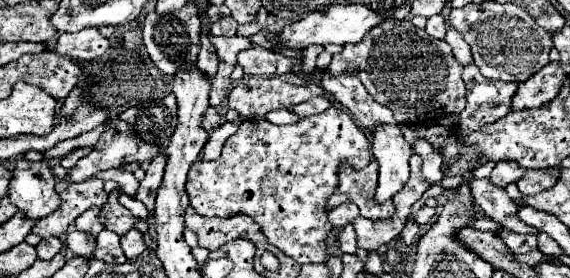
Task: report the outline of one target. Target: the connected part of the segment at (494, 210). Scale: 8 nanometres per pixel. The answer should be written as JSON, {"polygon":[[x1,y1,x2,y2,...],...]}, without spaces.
{"polygon":[[489,177,485,179,473,179,471,181,471,191,475,197,475,203,481,207,481,211,501,223,503,227,515,231,515,233,535,233,537,229,531,229,527,223,523,223,517,217,518,206,509,198,507,191,493,185]]}

